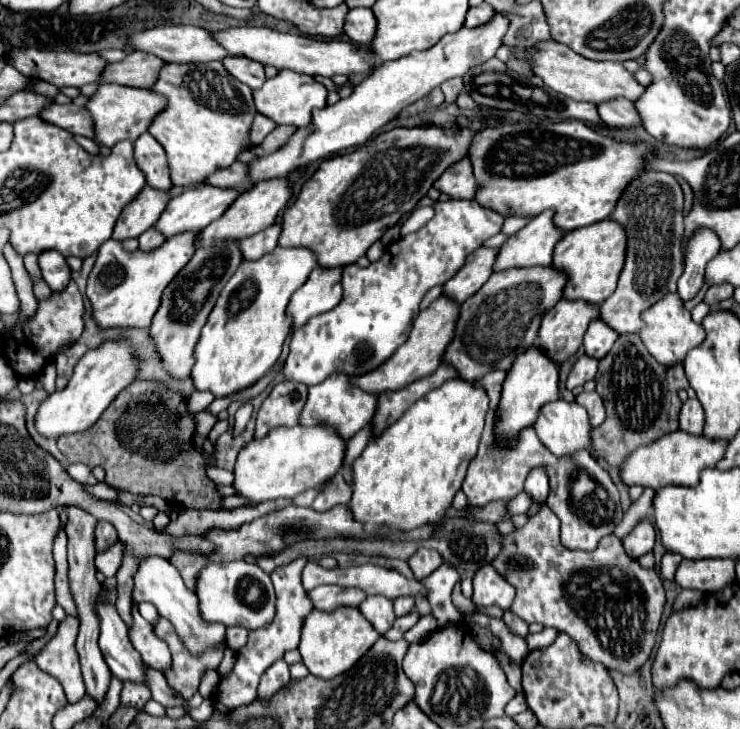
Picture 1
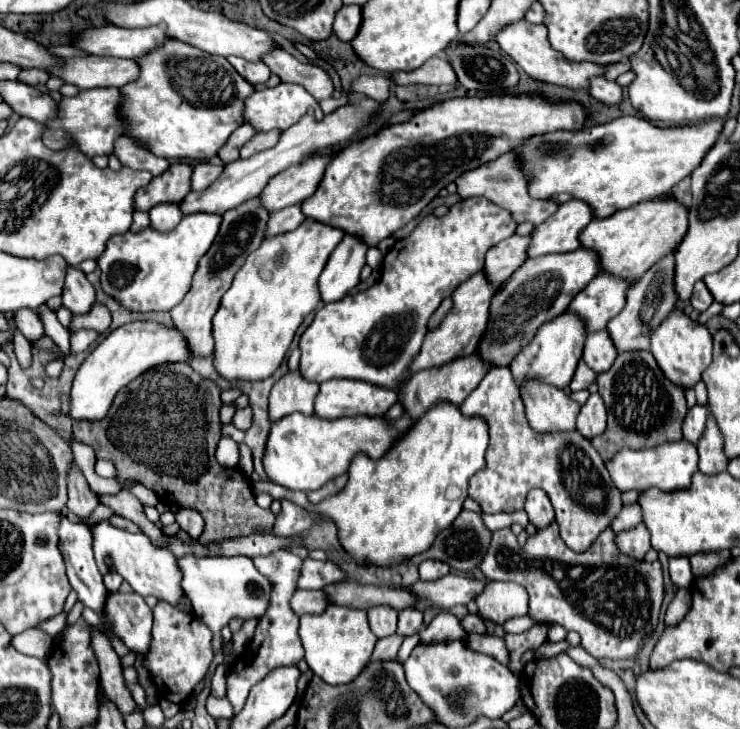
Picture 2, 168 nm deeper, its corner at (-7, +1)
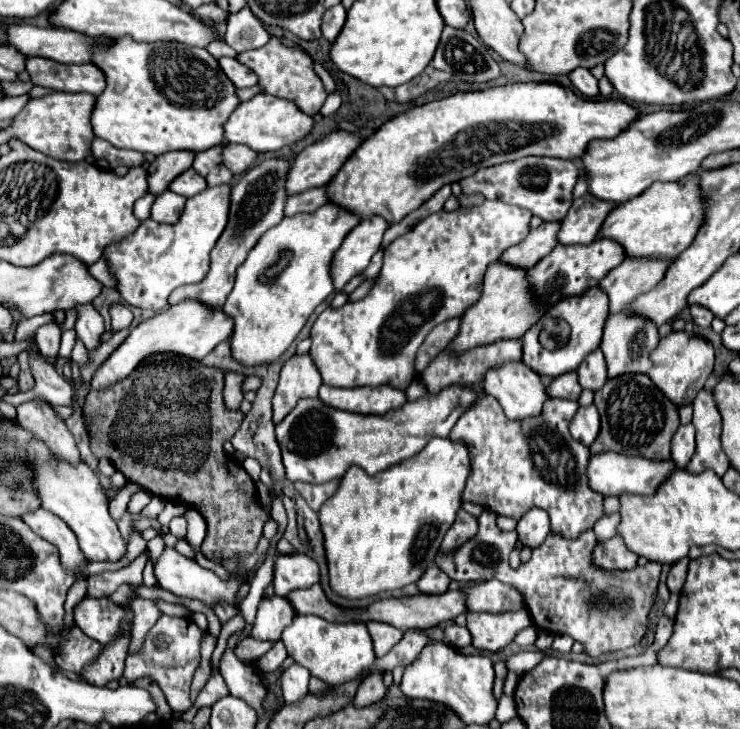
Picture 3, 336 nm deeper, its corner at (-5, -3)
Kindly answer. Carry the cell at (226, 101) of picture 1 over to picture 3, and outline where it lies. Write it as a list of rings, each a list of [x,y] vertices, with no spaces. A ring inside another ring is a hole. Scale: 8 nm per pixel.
[[[118,37],[110,51],[102,51],[94,59],[94,65],[104,71],[108,83],[106,91],[96,97],[92,111],[94,135],[120,149],[150,153],[154,157],[170,151],[206,151],[224,139],[224,123],[240,105],[234,83],[230,83],[218,59],[206,49],[182,47],[180,43],[138,43],[130,37]]]

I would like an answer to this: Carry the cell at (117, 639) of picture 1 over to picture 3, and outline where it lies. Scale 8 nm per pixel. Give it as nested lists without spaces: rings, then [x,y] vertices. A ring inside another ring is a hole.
[[[38,509],[34,513],[22,515],[22,519],[30,525],[34,533],[38,533],[42,539],[50,541],[58,549],[60,561],[66,571],[76,571],[78,567],[88,563],[78,545],[74,531],[70,531],[70,527],[66,527],[66,523],[58,519],[54,513],[46,509]]]

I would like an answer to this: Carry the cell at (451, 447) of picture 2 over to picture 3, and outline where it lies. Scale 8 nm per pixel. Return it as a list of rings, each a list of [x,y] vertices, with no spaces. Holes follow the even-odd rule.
[[[434,437],[428,441],[428,445],[416,453],[412,459],[404,459],[384,471],[380,471],[378,475],[368,475],[366,471],[362,471],[362,467],[350,467],[346,471],[346,475],[340,481],[340,487],[336,491],[336,495],[332,495],[330,499],[326,499],[326,503],[320,509],[320,523],[322,523],[322,533],[326,539],[326,557],[328,557],[328,569],[330,569],[330,585],[336,593],[340,593],[342,597],[350,597],[350,599],[360,599],[360,597],[368,597],[368,595],[376,595],[380,591],[394,591],[394,589],[402,589],[408,583],[416,583],[422,573],[430,567],[430,563],[434,563],[434,557],[438,553],[438,547],[446,535],[446,531],[450,529],[450,525],[456,519],[456,513],[460,511],[462,505],[462,491],[466,485],[466,479],[470,475],[470,449],[466,443],[462,441],[452,441],[452,439],[440,439]]]

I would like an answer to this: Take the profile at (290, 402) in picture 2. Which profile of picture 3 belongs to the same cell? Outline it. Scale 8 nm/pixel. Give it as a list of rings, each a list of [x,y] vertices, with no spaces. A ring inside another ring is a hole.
[[[310,355],[290,357],[280,371],[280,383],[272,399],[274,423],[280,423],[296,407],[300,399],[318,397],[320,385],[320,373],[314,367]]]

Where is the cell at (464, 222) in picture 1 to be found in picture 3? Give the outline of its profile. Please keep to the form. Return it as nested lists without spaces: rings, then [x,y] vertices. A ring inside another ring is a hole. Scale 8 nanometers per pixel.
[[[484,201],[478,207],[458,207],[452,213],[438,211],[420,221],[406,235],[394,239],[384,251],[384,265],[370,293],[356,303],[348,301],[338,309],[328,307],[318,315],[310,333],[310,357],[322,375],[322,383],[332,387],[390,385],[406,391],[406,387],[416,377],[414,359],[422,339],[438,323],[450,317],[460,317],[466,307],[478,299],[486,267],[498,261],[504,249],[520,243],[528,235],[530,217],[532,215],[526,209],[510,207],[498,201]]]

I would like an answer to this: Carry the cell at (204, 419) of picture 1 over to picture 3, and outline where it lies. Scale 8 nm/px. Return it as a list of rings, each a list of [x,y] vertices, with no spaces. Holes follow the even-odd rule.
[[[226,373],[226,385],[224,385],[224,405],[226,409],[230,411],[238,411],[240,409],[240,403],[242,403],[242,391],[240,391],[240,385],[242,385],[242,375],[236,375],[236,373]]]

